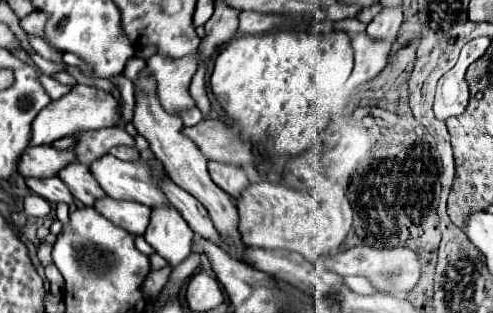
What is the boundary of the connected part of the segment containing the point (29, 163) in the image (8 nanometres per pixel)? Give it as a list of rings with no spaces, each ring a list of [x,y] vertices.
[[[50,145],[28,147],[16,163],[18,175],[28,177],[54,177],[62,167],[74,159],[72,151],[58,151]]]

